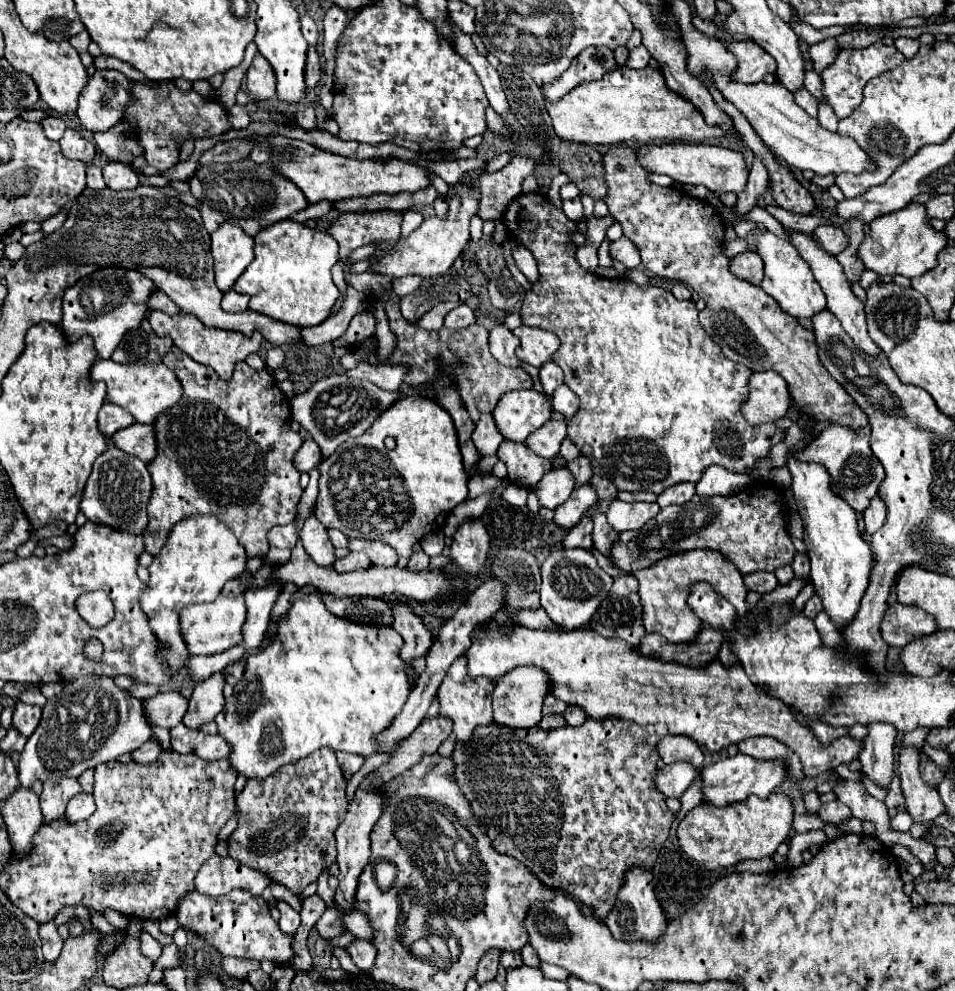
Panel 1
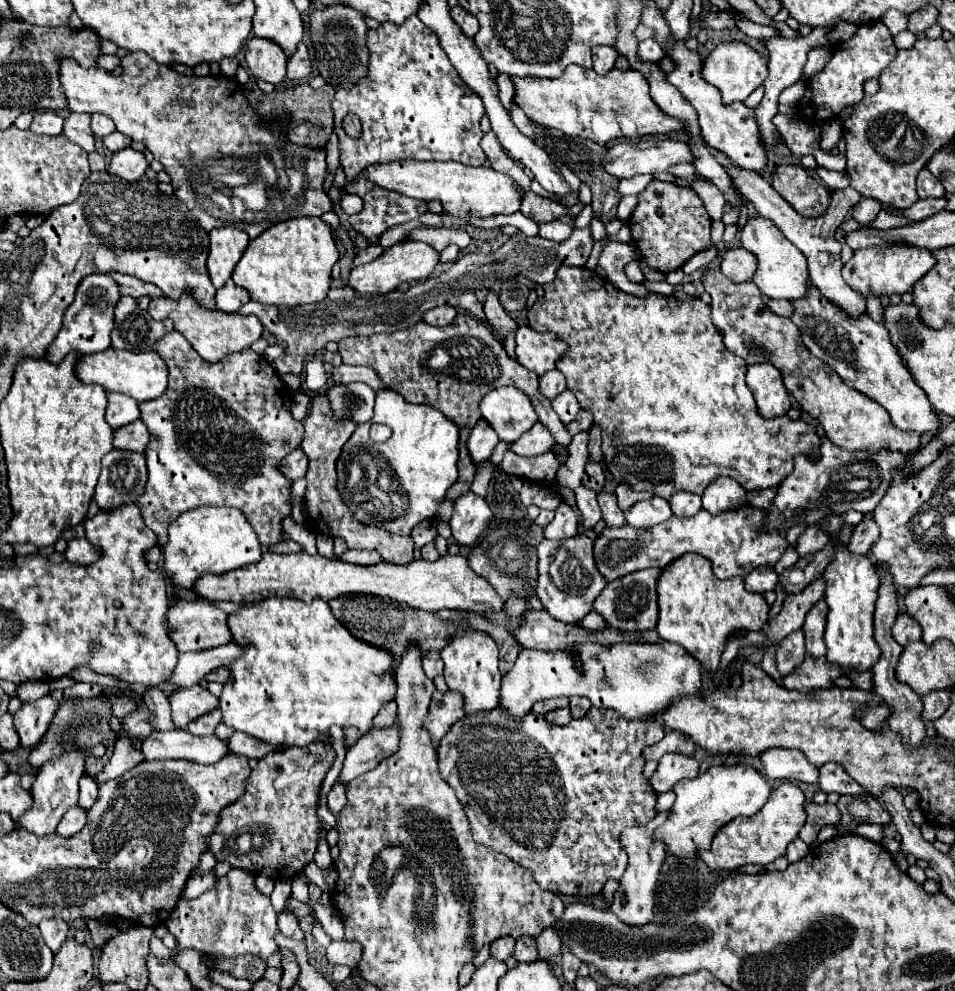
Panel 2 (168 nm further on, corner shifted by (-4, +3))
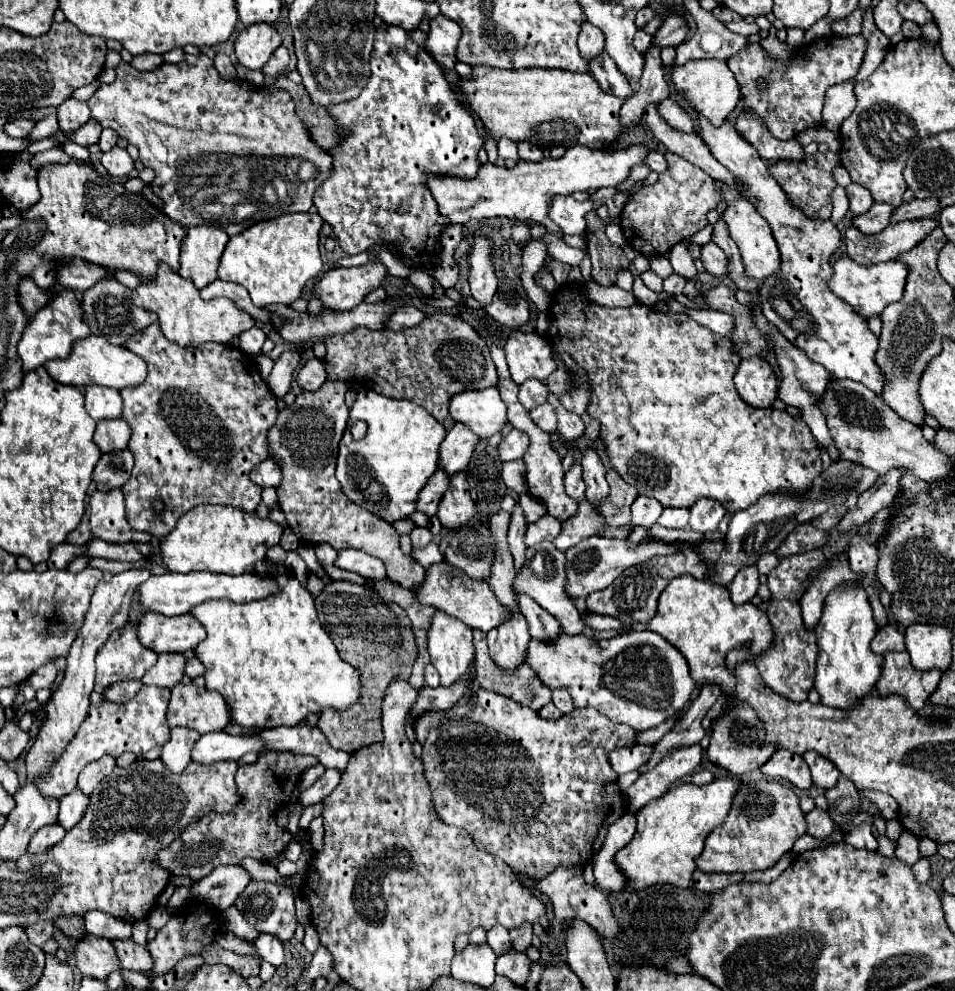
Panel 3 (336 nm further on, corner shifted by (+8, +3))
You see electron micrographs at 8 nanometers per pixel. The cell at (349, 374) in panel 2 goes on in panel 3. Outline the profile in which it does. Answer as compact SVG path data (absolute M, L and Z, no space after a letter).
M319 359L307 361L307 363L301 367L299 379L297 379L297 383L301 385L301 389L307 389L307 391L317 391L325 381L327 381L325 365L323 365L323 361L319 361Z

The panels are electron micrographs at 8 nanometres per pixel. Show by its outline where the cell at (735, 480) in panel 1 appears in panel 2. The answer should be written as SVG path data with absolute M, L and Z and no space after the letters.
M721 477L717 483L711 483L703 495L703 509L709 511L711 515L739 509L745 503L747 503L745 489L741 489L739 483L733 483L731 479L725 477Z

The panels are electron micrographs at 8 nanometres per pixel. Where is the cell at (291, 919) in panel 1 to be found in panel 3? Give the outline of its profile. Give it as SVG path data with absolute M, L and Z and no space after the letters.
M261 933L255 943L253 943L261 955L263 961L269 961L271 965L279 967L283 963L283 941L279 941L275 935L269 933Z

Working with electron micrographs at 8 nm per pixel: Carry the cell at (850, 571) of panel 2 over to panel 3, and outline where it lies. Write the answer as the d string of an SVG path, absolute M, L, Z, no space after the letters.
M841 587L841 591L833 591L833 595L825 599L823 615L815 627L819 645L815 689L821 695L821 703L837 709L849 709L873 689L883 665L883 655L875 655L869 647L875 633L877 625L863 587Z

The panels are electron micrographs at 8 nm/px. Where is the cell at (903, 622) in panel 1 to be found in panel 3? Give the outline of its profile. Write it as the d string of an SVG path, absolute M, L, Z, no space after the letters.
M885 625L873 637L871 649L879 655L883 655L887 651L905 651L905 637L895 625Z

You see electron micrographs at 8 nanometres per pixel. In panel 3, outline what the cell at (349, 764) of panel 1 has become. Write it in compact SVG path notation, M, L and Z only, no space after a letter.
M315 803L315 805L305 807L305 811L303 811L303 815L301 815L301 821L299 821L299 827L301 827L301 829L307 829L309 823L311 823L315 817L321 815L321 809L323 809L321 803Z

